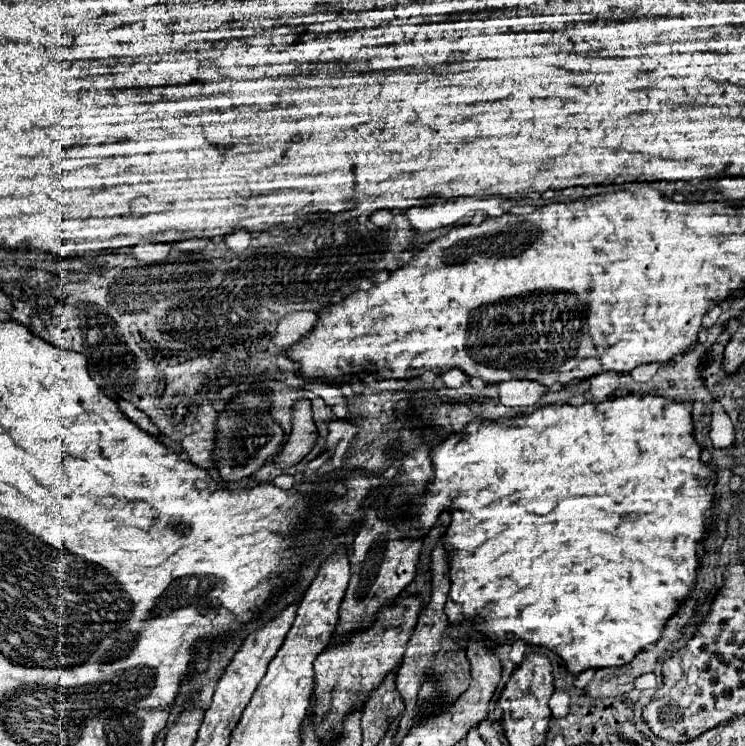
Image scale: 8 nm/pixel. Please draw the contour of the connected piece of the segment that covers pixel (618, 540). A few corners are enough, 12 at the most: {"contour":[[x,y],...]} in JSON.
{"contour":[[629,394],[473,420],[451,636],[623,666],[697,584],[715,468]]}

